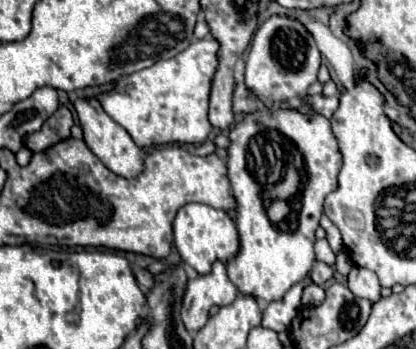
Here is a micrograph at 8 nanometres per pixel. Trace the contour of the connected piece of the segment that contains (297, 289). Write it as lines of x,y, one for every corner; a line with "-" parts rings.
305,278
303,282
295,284
281,300
273,300
267,304
265,312
263,312
263,322
261,326
265,328
271,328
275,332
283,332
283,330
289,330
291,326
291,320
297,316
299,308
301,308
301,292
303,288
309,284
311,280

